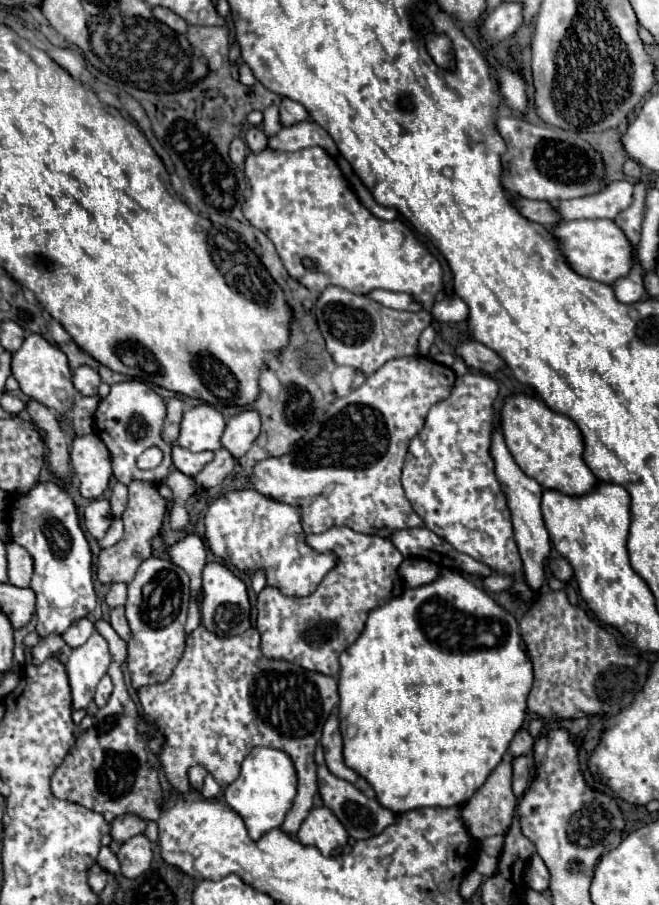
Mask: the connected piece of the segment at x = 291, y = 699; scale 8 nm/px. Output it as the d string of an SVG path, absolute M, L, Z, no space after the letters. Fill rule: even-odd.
M199 624L187 638L187 650L173 670L173 676L167 682L143 686L139 690L139 702L143 712L151 724L155 724L163 732L163 748L159 752L159 760L169 784L181 792L189 792L189 768L203 766L223 788L227 788L237 776L243 758L255 746L271 746L283 750L291 756L299 780L311 780L311 790L299 790L289 810L281 830L287 834L297 834L301 822L307 818L313 808L313 796L317 792L317 764L313 762L315 746L321 738L323 724L327 716L339 702L337 680L319 672L307 672L305 668L295 668L289 660L267 660L259 648L259 632L249 628L241 636L215 636L207 632L203 624Z

